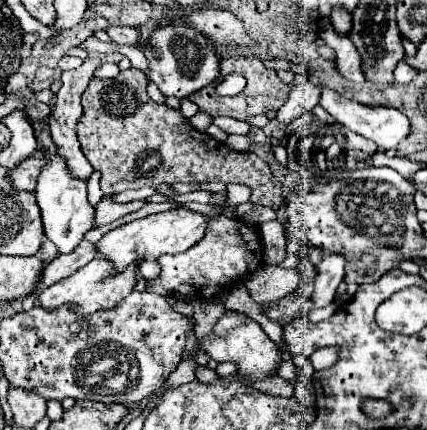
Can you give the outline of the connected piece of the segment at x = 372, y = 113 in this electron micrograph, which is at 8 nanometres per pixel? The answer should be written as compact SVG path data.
M310 75L310 81L316 83L322 93L320 93L320 101L318 105L324 107L340 125L344 125L346 129L366 137L366 139L372 139L376 145L378 145L378 151L388 151L388 149L396 149L396 145L410 133L410 123L408 119L398 111L398 109L392 109L392 107L368 107L368 105L360 105L356 101L350 101L346 97L342 97L338 91L330 89L328 85L324 85L318 77Z

